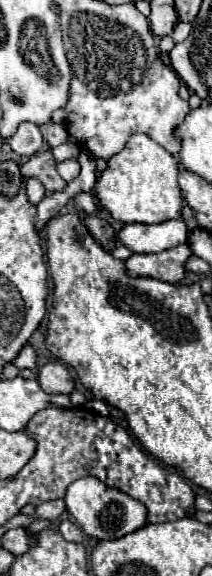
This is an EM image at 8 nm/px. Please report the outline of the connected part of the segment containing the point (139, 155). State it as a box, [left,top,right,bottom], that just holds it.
[92,134,182,224]

